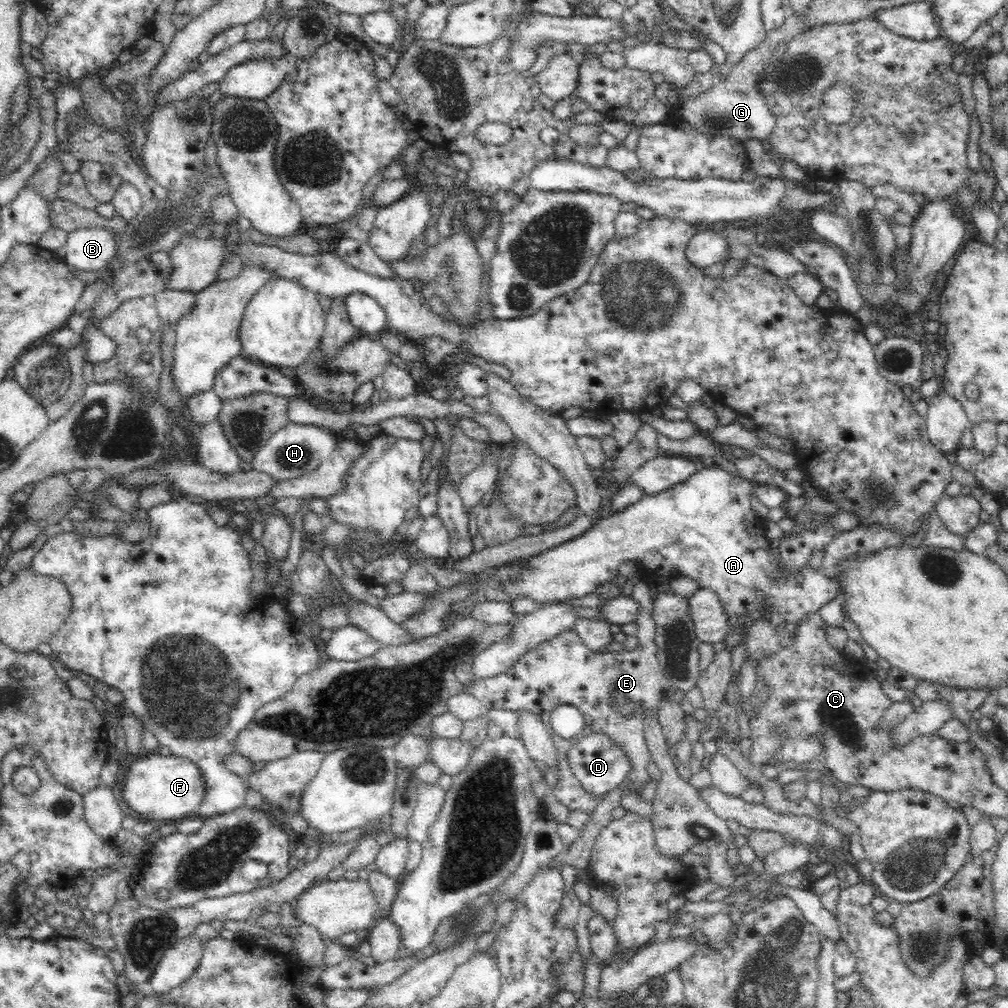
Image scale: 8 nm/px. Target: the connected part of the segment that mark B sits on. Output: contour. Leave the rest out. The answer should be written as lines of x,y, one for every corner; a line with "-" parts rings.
78,228
68,234
66,245
55,254
74,270
108,275
108,266
116,256
116,242
116,236
104,228

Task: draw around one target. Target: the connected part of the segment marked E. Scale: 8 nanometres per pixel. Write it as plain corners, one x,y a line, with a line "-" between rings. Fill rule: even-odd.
645,580
636,581
633,585
634,600
639,602
639,615
636,621
638,643
633,650
592,652
572,628
560,631
554,638
538,643
532,650
520,655
520,658
504,672
494,674
490,678
474,679
465,685
466,693
474,696
489,710
526,710
532,712
533,716
537,716
545,725
556,746
560,767
553,793
570,811
578,810
590,815
605,797
605,794
595,796
586,791
582,783
574,777
568,763
568,750
592,734
606,734
625,752
631,770
618,786
623,792
631,790
637,794
644,784
652,780
647,771
652,756
644,737
646,718
658,716
662,698
669,702
674,700
677,688
665,677
657,659
657,646
654,642
655,620
652,618
654,595
651,594
-
562,704
578,708
585,721
584,729
576,737
568,740
557,736
551,726
552,710

